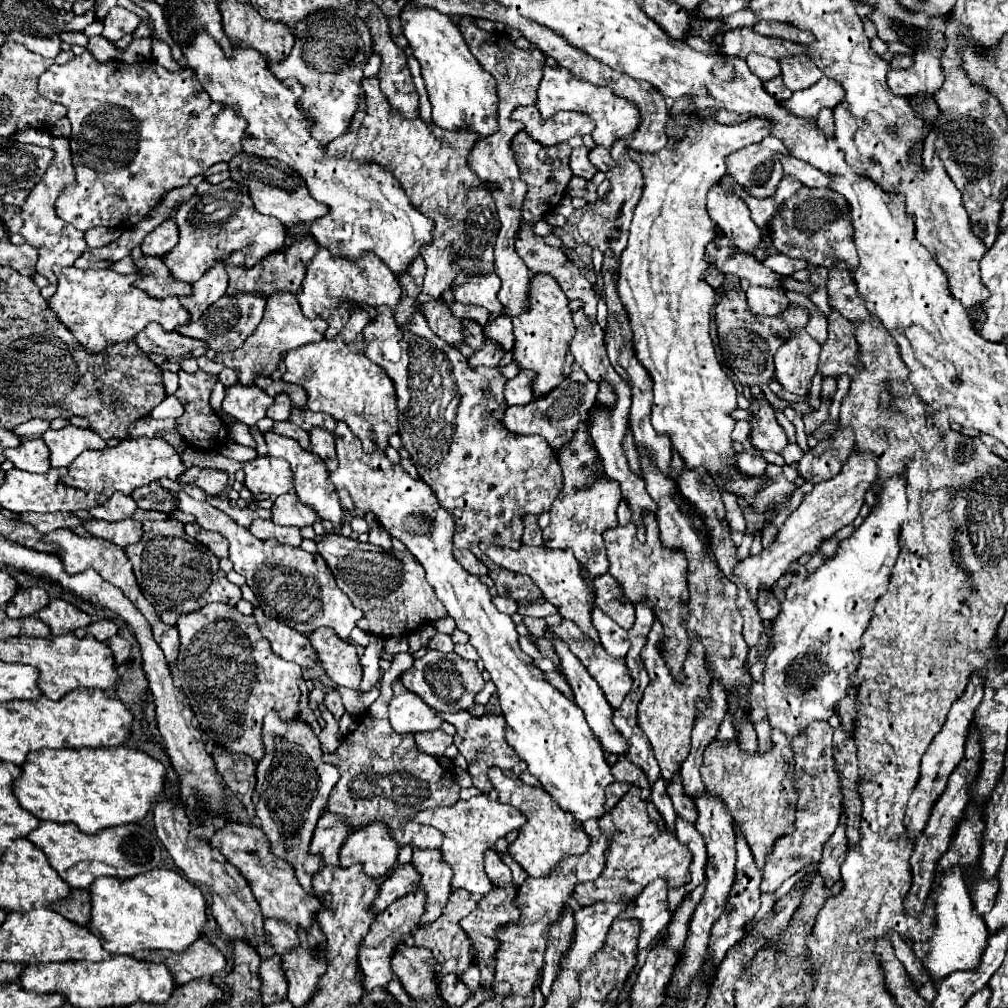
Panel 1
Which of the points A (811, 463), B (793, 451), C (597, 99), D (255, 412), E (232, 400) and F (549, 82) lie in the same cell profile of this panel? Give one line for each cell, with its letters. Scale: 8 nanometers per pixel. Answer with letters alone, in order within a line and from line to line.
A
B
C F
D E

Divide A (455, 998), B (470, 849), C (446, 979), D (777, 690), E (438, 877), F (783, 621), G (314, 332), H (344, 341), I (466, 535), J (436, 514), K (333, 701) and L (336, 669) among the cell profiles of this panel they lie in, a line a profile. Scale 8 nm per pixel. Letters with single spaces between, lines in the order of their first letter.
A C
B
D F
E
G
H
I
J
K
L

